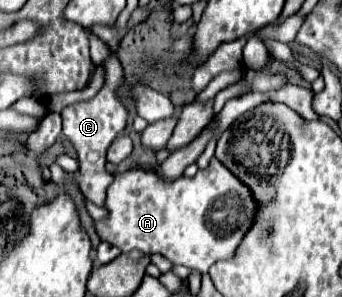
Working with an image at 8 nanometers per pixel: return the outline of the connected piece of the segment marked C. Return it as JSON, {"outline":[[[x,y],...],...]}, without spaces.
{"outline":[[[115,55],[105,59],[103,65],[107,69],[107,77],[105,77],[105,85],[101,87],[101,91],[93,99],[73,103],[73,105],[69,105],[61,111],[63,135],[73,143],[73,147],[77,151],[77,157],[79,157],[79,171],[81,171],[79,185],[81,185],[81,191],[89,201],[93,201],[95,205],[101,205],[101,207],[105,207],[105,189],[113,181],[113,175],[105,171],[105,161],[107,161],[105,153],[107,153],[111,141],[125,129],[127,117],[129,117],[129,111],[127,111],[121,95],[119,95],[119,89],[125,83],[123,67],[121,67],[121,63]]]}

